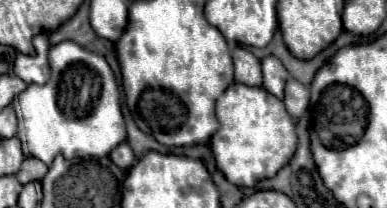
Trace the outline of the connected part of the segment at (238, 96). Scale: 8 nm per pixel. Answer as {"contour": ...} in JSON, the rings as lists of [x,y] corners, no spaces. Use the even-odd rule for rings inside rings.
{"contour":[[[231,84],[217,100],[219,130],[211,138],[217,168],[235,186],[255,186],[263,178],[275,176],[295,154],[297,134],[295,124],[283,102],[263,88]]]}

